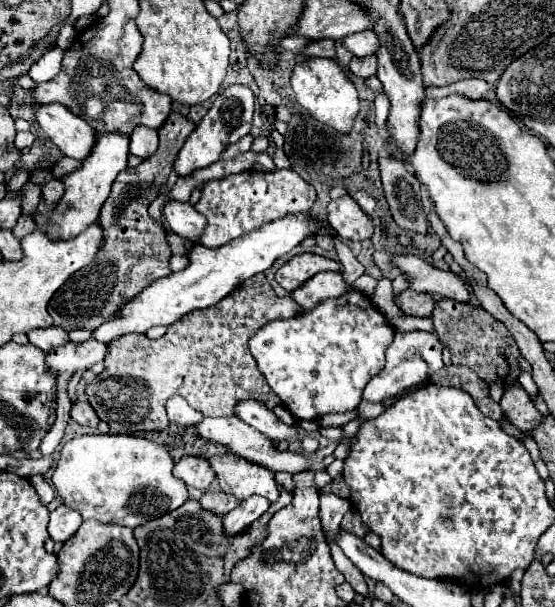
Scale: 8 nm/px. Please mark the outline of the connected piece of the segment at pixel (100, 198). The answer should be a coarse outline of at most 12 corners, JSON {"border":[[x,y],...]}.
{"border":[[95,133],[83,165],[61,177],[65,195],[39,229],[71,239],[99,219],[127,169],[129,135]]}

